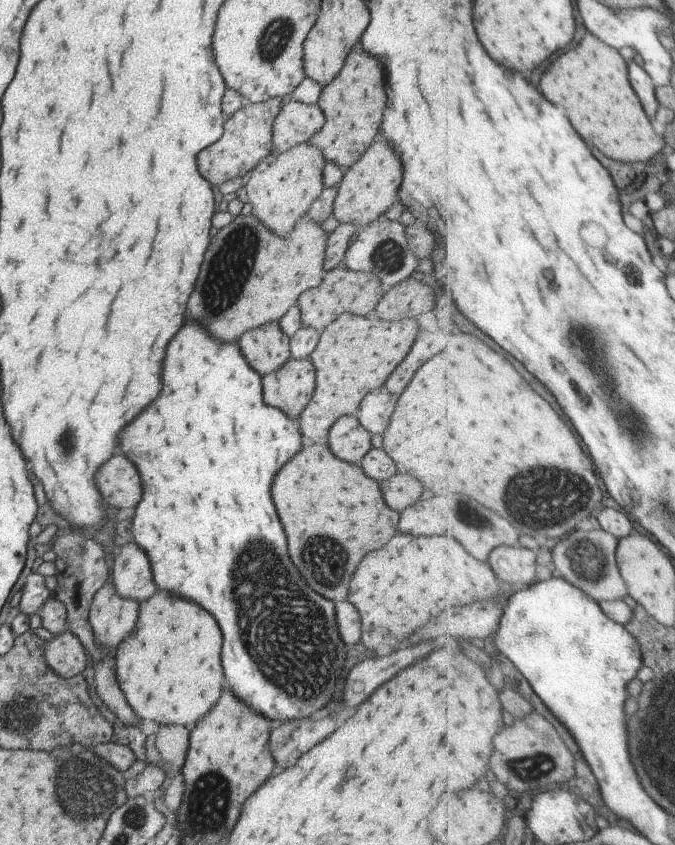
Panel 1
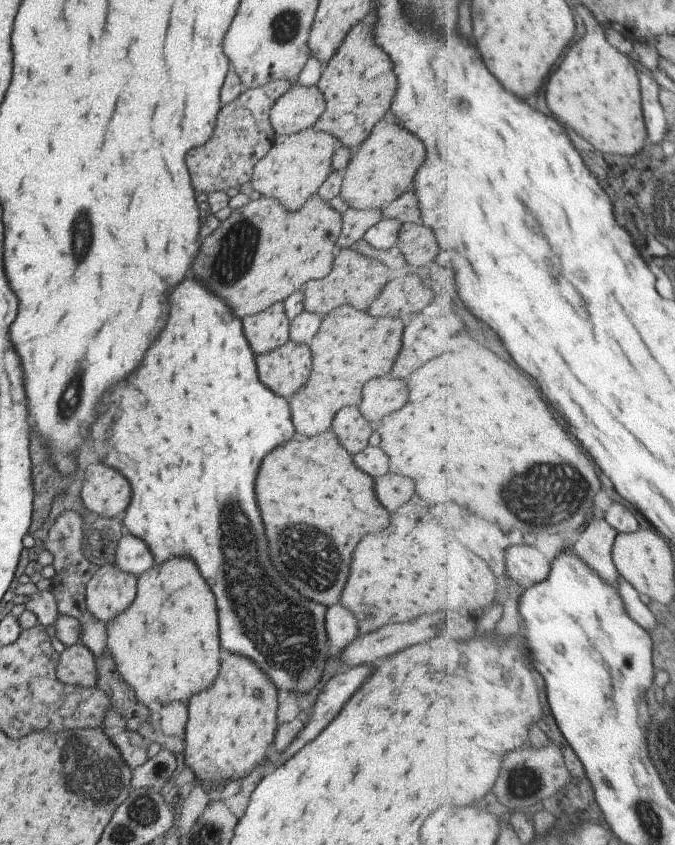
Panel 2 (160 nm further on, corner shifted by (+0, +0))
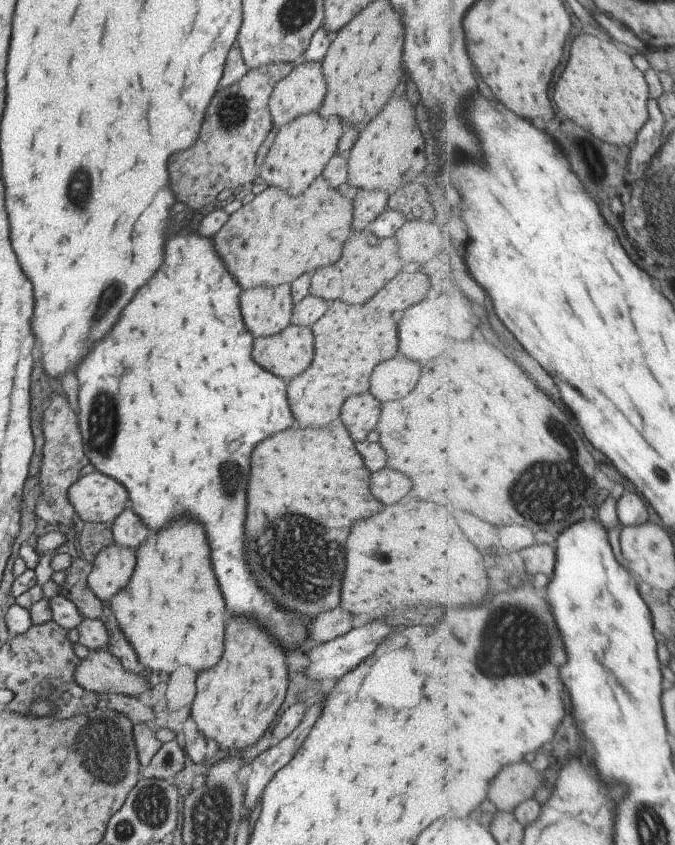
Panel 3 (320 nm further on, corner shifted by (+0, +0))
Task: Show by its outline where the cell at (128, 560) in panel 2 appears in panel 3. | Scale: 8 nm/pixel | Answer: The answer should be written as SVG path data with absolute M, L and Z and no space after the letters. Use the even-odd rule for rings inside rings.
M128 506L113 520L110 529L112 540L125 548L131 548L131 550L137 548L149 532L147 526L131 512L131 508Z

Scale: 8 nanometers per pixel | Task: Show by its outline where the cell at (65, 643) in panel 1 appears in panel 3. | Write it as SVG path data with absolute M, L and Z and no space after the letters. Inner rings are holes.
M104 650L90 651L87 657L83 660L79 660L79 664L77 664L75 672L73 672L73 680L75 680L75 684L79 684L81 688L97 694L123 694L141 699L146 699L150 687L153 686L153 684L145 680L141 674L137 676L135 672L127 672L127 670L117 662L117 658L111 658Z

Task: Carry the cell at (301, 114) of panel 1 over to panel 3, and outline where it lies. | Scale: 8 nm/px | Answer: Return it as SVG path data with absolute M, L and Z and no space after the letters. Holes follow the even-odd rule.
M303 62L281 77L268 98L268 111L276 127L287 124L299 114L319 108L325 94L325 80L319 62Z

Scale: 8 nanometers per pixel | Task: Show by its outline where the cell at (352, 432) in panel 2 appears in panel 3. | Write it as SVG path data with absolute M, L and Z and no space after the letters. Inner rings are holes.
M363 392L347 398L347 402L341 406L341 420L353 440L363 440L365 434L375 428L379 412L379 402L371 394Z

